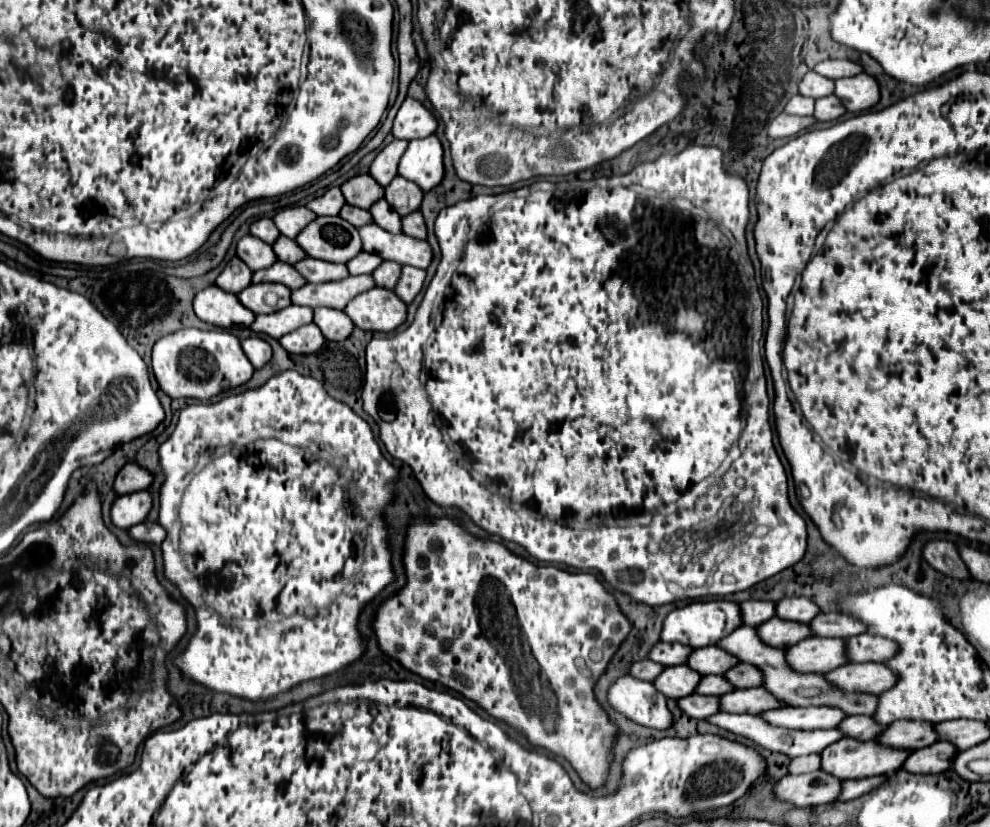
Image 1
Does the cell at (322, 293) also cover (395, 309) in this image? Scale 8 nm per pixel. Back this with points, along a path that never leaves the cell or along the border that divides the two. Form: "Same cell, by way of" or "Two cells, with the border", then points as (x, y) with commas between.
Two cells, with the border (344, 311), (348, 306), (348, 301), (351, 301), (363, 292), (376, 288), (376, 286)

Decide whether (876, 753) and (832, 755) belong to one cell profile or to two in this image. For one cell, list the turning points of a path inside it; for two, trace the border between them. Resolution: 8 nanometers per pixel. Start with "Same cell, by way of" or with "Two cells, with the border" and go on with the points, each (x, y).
Same cell, by way of (853, 757)

